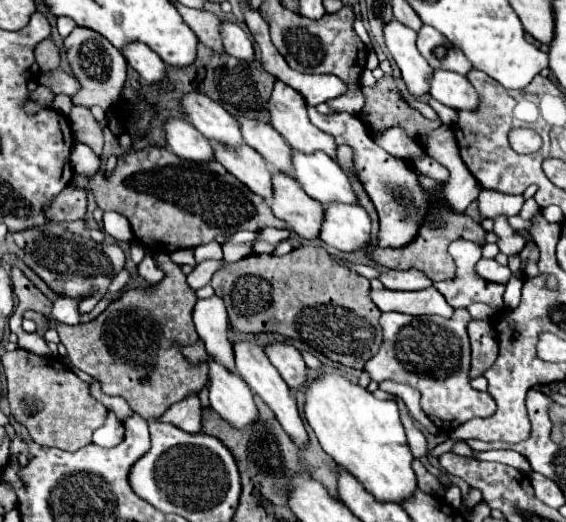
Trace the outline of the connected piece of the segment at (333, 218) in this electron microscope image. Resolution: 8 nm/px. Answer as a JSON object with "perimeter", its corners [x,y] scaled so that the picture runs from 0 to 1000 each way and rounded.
{"perimeter":[[[590,387],[572,398],[576,410],[565,460],[601,483],[629,483],[650,471],[657,425],[640,395]]]}

